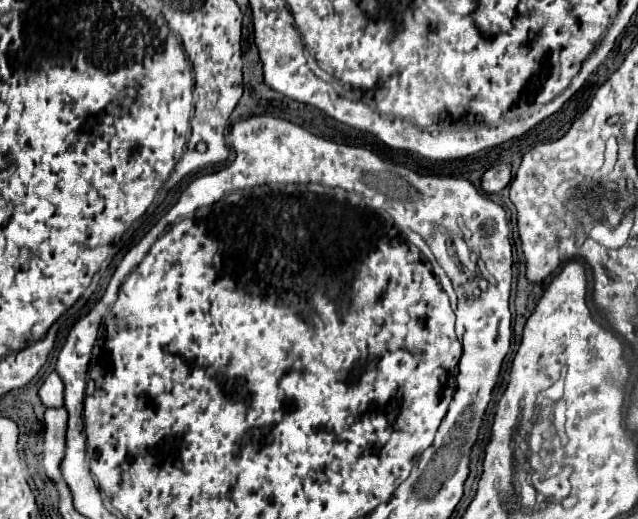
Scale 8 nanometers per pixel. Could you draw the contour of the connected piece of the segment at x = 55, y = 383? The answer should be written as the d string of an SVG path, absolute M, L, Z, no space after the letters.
M56 371L46 377L38 395L46 407L62 407L64 405L64 383Z

